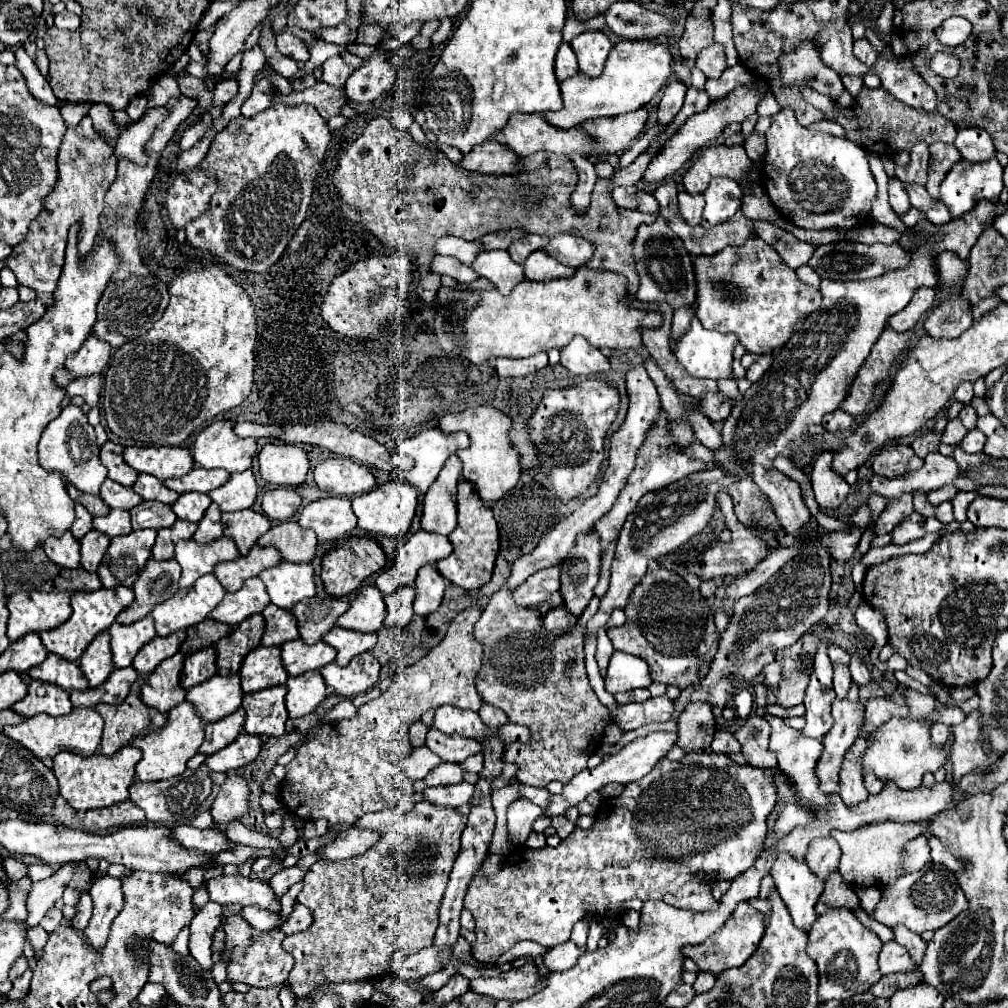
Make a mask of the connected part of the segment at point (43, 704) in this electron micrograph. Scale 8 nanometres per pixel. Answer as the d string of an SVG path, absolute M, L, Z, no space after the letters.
M20 673L22 679L28 683L28 695L14 703L12 709L20 717L32 717L38 713L48 713L48 715L66 715L72 711L72 703L68 697L68 691L64 691L58 685L52 683L42 683L38 679L30 679L28 673Z

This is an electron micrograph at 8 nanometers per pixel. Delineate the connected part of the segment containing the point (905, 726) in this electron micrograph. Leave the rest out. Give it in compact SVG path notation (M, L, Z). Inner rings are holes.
M894 717L886 721L882 727L878 727L878 733L870 737L872 745L864 751L860 757L862 775L874 773L884 783L894 783L902 789L914 789L920 785L922 775L928 771L936 771L946 763L946 751L936 749L930 743L930 729L924 725L924 721L914 719L900 719Z

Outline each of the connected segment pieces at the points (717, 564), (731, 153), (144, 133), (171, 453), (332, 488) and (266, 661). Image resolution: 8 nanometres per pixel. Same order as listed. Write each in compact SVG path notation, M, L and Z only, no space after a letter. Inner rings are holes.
M722 493L722 495L718 497L718 503L720 503L720 509L722 509L722 513L724 513L724 517L726 517L726 525L728 525L728 529L732 531L732 541L728 541L728 543L716 543L714 547L710 547L710 549L706 549L704 553L700 553L700 555L688 565L688 571L690 571L692 575L700 577L700 579L712 579L712 577L718 577L718 575L722 575L722 577L726 577L726 575L734 575L734 577L738 577L738 575L748 575L748 573L750 573L764 557L768 557L770 551L772 551L764 539L760 539L760 537L756 537L754 533L750 533L750 529L744 527L744 525L736 519L736 513L734 513L734 509L732 509L732 499L730 499L728 493Z
M710 145L700 151L700 157L686 171L682 185L688 193L706 191L712 177L742 179L750 167L750 159L742 145Z
M152 107L144 113L144 117L136 123L132 123L128 129L124 129L116 139L114 155L116 159L130 159L132 163L146 163L146 143L150 141L150 135L156 131L156 127L170 115L170 107Z
M124 447L124 461L136 471L162 481L182 477L194 467L194 459L184 447Z
M326 459L316 465L314 469L314 481L318 489L328 491L332 495L344 497L344 495L362 495L370 489L374 489L376 481L368 467L350 461L350 459Z
M260 645L254 651L250 651L242 663L240 679L242 679L242 691L246 695L268 687L284 685L288 679L288 673L282 665L280 649Z

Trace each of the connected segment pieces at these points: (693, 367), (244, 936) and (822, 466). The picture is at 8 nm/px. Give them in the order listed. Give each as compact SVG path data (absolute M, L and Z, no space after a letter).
M694 317L690 329L674 341L678 363L692 375L704 379L732 377L732 349L738 339L734 333L708 331Z
M232 915L220 923L224 931L224 949L220 951L220 959L226 961L226 971L228 971L228 981L242 981L252 987L272 987L272 985L282 985L292 967L294 967L294 957L282 947L284 941L284 931L276 929L270 933L256 931L250 923L246 923L240 915Z
M834 451L820 453L810 473L814 495L820 509L836 509L850 493L850 485L844 481L842 475L838 475L832 469L832 459L834 459Z

